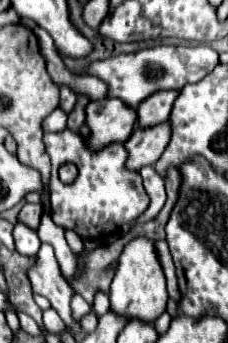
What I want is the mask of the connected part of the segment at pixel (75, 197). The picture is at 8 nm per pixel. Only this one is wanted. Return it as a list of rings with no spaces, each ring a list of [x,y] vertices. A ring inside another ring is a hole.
[[[69,128],[45,134],[43,142],[51,158],[51,218],[57,226],[77,232],[81,240],[105,240],[119,232],[123,224],[147,210],[149,196],[139,172],[125,170],[127,152],[123,146],[111,144],[99,152],[91,152],[87,150],[83,136]],[[65,162],[73,162],[79,170],[71,184],[63,184],[59,180],[59,168]]]

